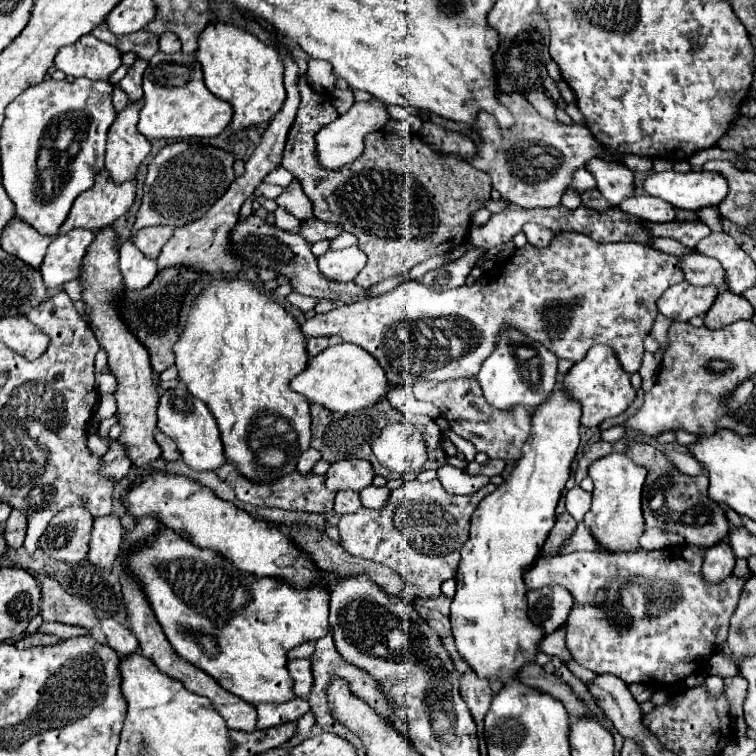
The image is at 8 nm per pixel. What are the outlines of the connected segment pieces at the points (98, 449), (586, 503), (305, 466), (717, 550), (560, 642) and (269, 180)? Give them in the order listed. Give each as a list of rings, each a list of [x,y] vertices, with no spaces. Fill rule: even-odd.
[[[94,432],[94,434],[90,436],[90,448],[92,448],[92,452],[96,452],[96,456],[102,456],[102,454],[108,452],[110,440],[106,440],[106,438],[102,438],[98,432]]]
[[[574,486],[572,490],[566,492],[566,510],[568,510],[568,514],[576,522],[582,522],[584,514],[590,510],[590,500],[592,500],[590,492],[584,492],[580,486]]]
[[[310,448],[308,452],[304,452],[304,454],[300,456],[300,462],[298,462],[298,470],[300,470],[300,474],[308,474],[320,458],[322,458],[320,452],[316,452],[314,448]]]
[[[718,544],[708,548],[704,564],[702,564],[702,576],[708,584],[720,584],[724,582],[728,576],[732,576],[734,570],[734,556],[732,550],[728,548],[728,544]]]
[[[564,628],[556,630],[552,636],[544,636],[538,644],[538,650],[544,652],[544,654],[550,654],[550,656],[558,656],[562,662],[570,658],[570,652],[564,644]]]
[[[282,166],[276,168],[276,170],[272,170],[272,172],[264,178],[266,184],[278,184],[278,186],[284,186],[284,188],[290,184],[290,180],[292,180],[292,174],[290,174],[288,170],[284,170]]]

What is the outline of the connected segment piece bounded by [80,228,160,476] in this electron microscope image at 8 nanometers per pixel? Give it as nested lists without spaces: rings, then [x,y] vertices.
[[[104,228],[104,232],[96,234],[92,248],[88,248],[88,256],[84,256],[84,272],[80,272],[80,282],[84,286],[84,302],[90,314],[90,328],[100,342],[100,348],[104,348],[108,354],[108,366],[112,374],[118,378],[118,390],[114,392],[118,404],[116,414],[124,426],[124,432],[118,440],[128,448],[132,464],[140,468],[140,474],[144,476],[144,468],[160,458],[160,446],[154,440],[158,390],[152,382],[152,368],[146,348],[124,328],[124,322],[118,316],[116,298],[124,290],[124,284],[118,270],[118,238],[112,228]]]

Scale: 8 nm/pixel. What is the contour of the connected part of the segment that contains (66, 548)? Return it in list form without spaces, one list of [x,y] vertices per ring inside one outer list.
[[[64,508],[40,536],[38,546],[52,558],[78,564],[88,554],[92,514],[86,508]]]

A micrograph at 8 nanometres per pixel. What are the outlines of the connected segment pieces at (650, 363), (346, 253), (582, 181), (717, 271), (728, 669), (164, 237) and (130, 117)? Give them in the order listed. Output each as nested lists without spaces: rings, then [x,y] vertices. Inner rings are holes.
[[[645,352],[639,374],[641,376],[642,384],[641,388],[648,392],[654,386],[656,381],[656,374],[659,368],[659,364],[653,358],[654,355],[650,352]]]
[[[358,246],[328,250],[318,258],[318,268],[328,280],[336,282],[352,282],[356,274],[366,266],[366,254],[360,252]]]
[[[578,168],[578,170],[572,174],[570,190],[574,190],[576,194],[580,194],[580,192],[584,192],[584,190],[588,190],[588,188],[596,188],[594,184],[596,184],[596,182],[592,180],[592,176],[590,176],[586,170]]]
[[[690,252],[678,258],[680,260],[680,270],[684,272],[684,278],[694,284],[694,286],[706,286],[706,284],[716,284],[718,288],[726,288],[724,284],[724,272],[720,268],[720,264],[710,258],[704,256],[700,252]]]
[[[714,654],[710,660],[708,660],[708,666],[710,666],[710,674],[716,674],[716,676],[734,676],[738,674],[736,672],[736,664],[732,660],[728,660],[724,654]]]
[[[150,226],[136,234],[134,244],[142,250],[142,254],[150,260],[158,260],[162,246],[172,238],[174,228],[172,226]]]
[[[142,102],[128,104],[108,130],[104,168],[108,168],[110,178],[116,184],[136,180],[142,160],[150,154],[150,142],[146,136],[140,136],[136,128],[140,108]]]

